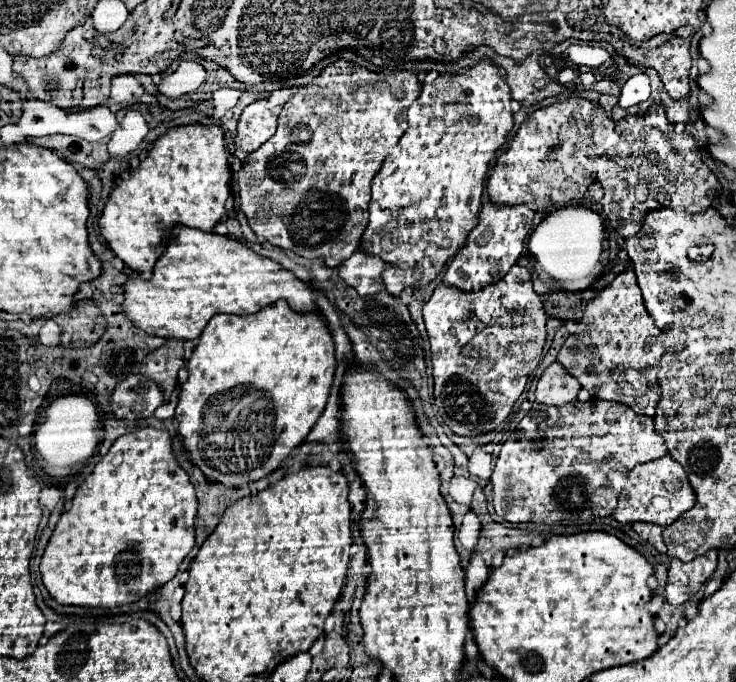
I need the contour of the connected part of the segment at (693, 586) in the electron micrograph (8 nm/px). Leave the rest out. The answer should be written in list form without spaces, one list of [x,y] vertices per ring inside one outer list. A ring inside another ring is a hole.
[[[716,550],[694,558],[692,562],[672,560],[668,568],[666,600],[674,606],[688,602],[716,570]]]

